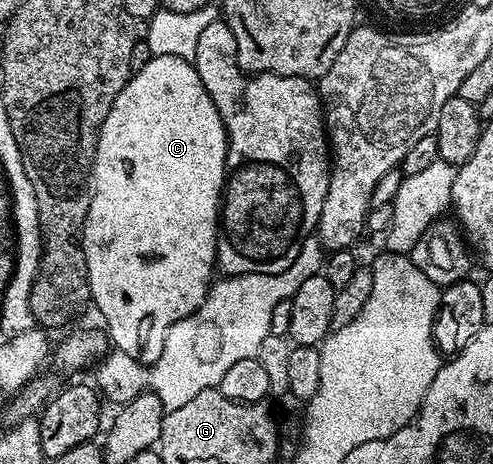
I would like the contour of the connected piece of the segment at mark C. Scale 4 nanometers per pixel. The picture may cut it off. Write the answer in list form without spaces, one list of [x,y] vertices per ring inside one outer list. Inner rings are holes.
[[[152,55],[151,60],[127,80],[125,89],[121,89],[121,93],[117,93],[117,97],[101,125],[95,150],[95,164],[91,167],[89,184],[91,200],[87,210],[87,220],[83,226],[83,252],[91,286],[91,303],[99,310],[100,317],[107,322],[105,330],[114,350],[133,357],[138,363],[144,365],[155,363],[157,357],[161,355],[165,337],[171,326],[177,321],[189,317],[189,313],[196,311],[205,301],[207,291],[211,287],[213,276],[217,271],[215,250],[219,240],[221,192],[225,186],[226,169],[227,134],[225,125],[221,121],[221,113],[217,113],[217,105],[213,105],[213,97],[209,97],[209,93],[205,93],[205,85],[201,85],[201,77],[197,77],[194,62],[181,57]]]

